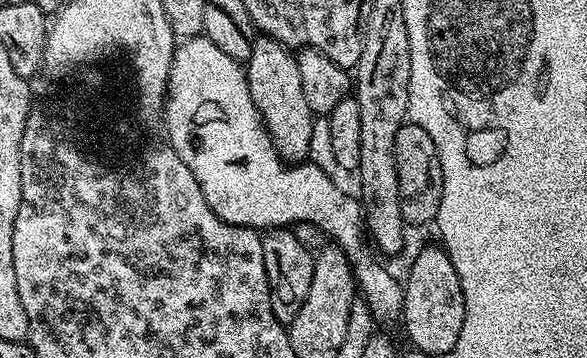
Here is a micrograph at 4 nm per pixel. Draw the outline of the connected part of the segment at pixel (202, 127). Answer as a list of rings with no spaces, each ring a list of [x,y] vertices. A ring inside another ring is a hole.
[[[203,35],[177,44],[162,114],[163,120],[168,120],[167,140],[173,151],[198,179],[206,203],[226,223],[257,231],[306,224],[321,229],[325,238],[333,237],[350,260],[364,261],[364,269],[358,270],[356,277],[354,273],[354,281],[364,292],[362,299],[370,307],[372,317],[377,323],[399,322],[404,312],[404,286],[366,242],[361,202],[339,189],[336,181],[318,166],[292,164],[281,157],[258,107],[254,107],[254,99],[250,99],[244,70],[241,62],[214,47]]]

